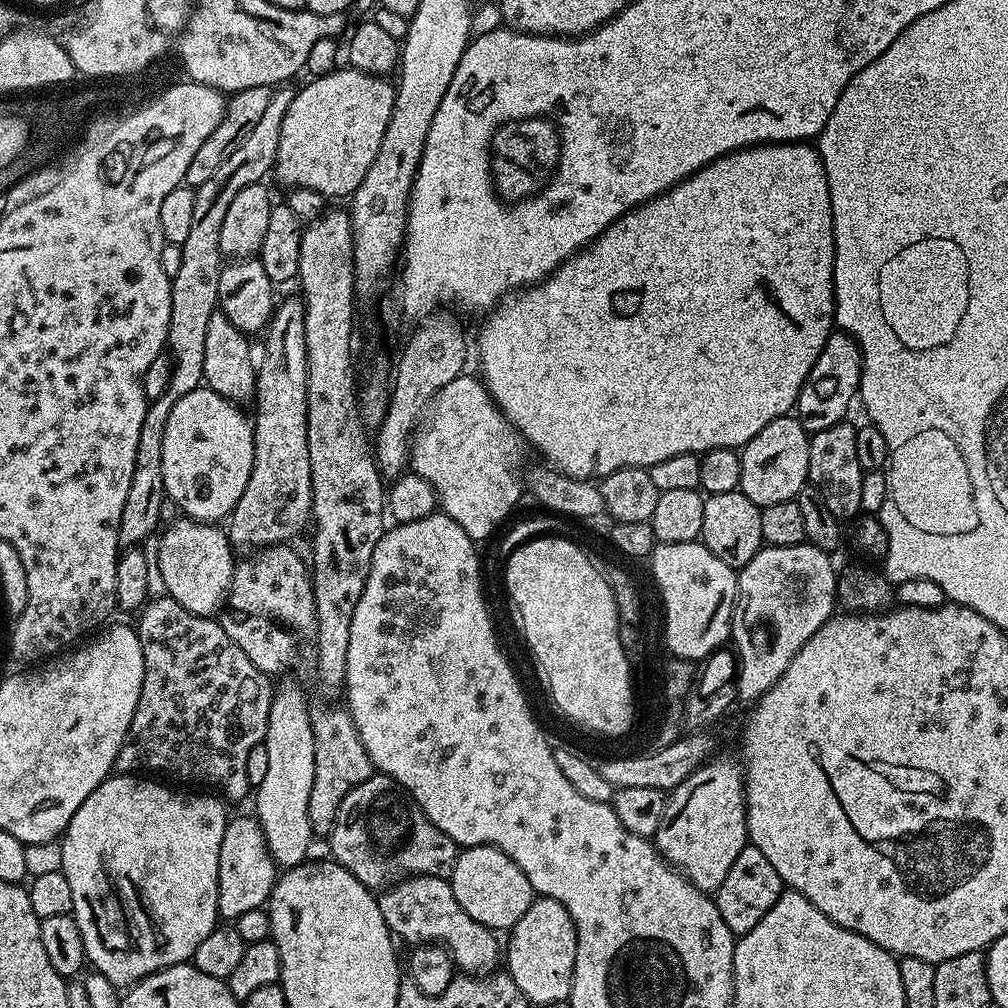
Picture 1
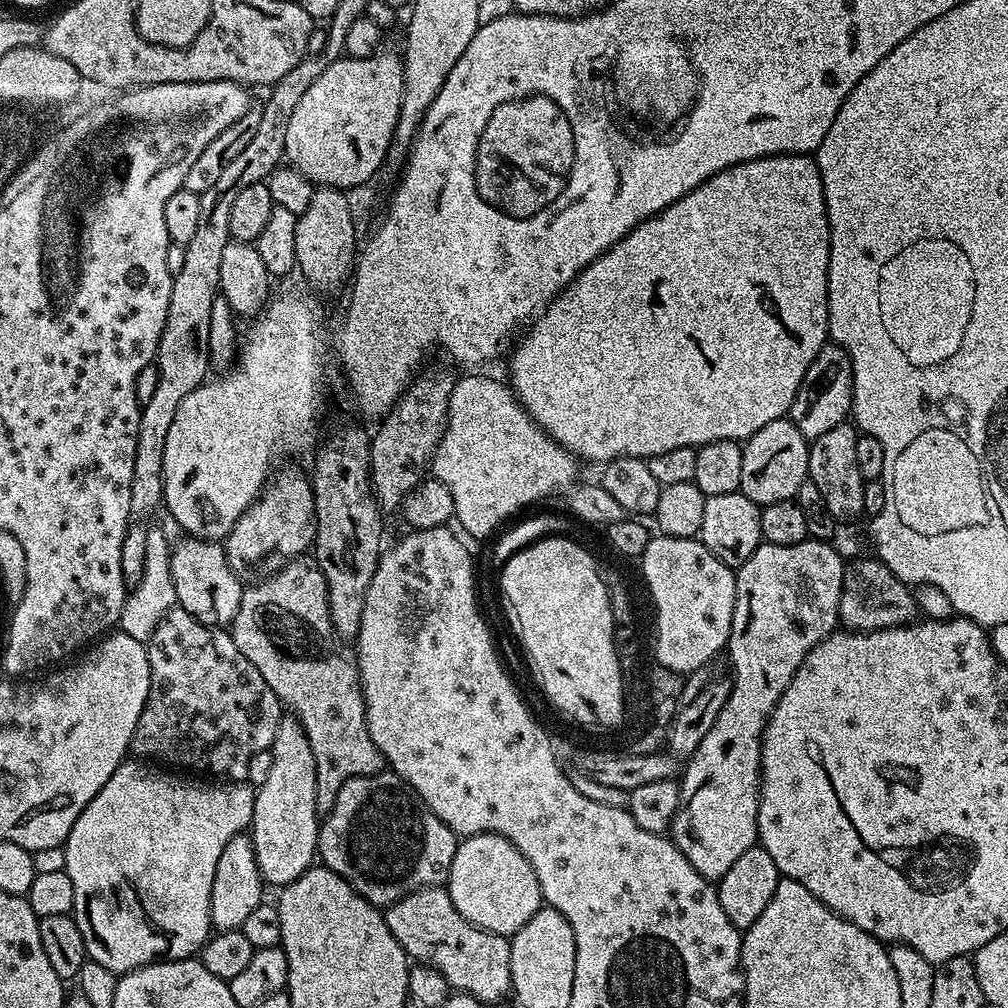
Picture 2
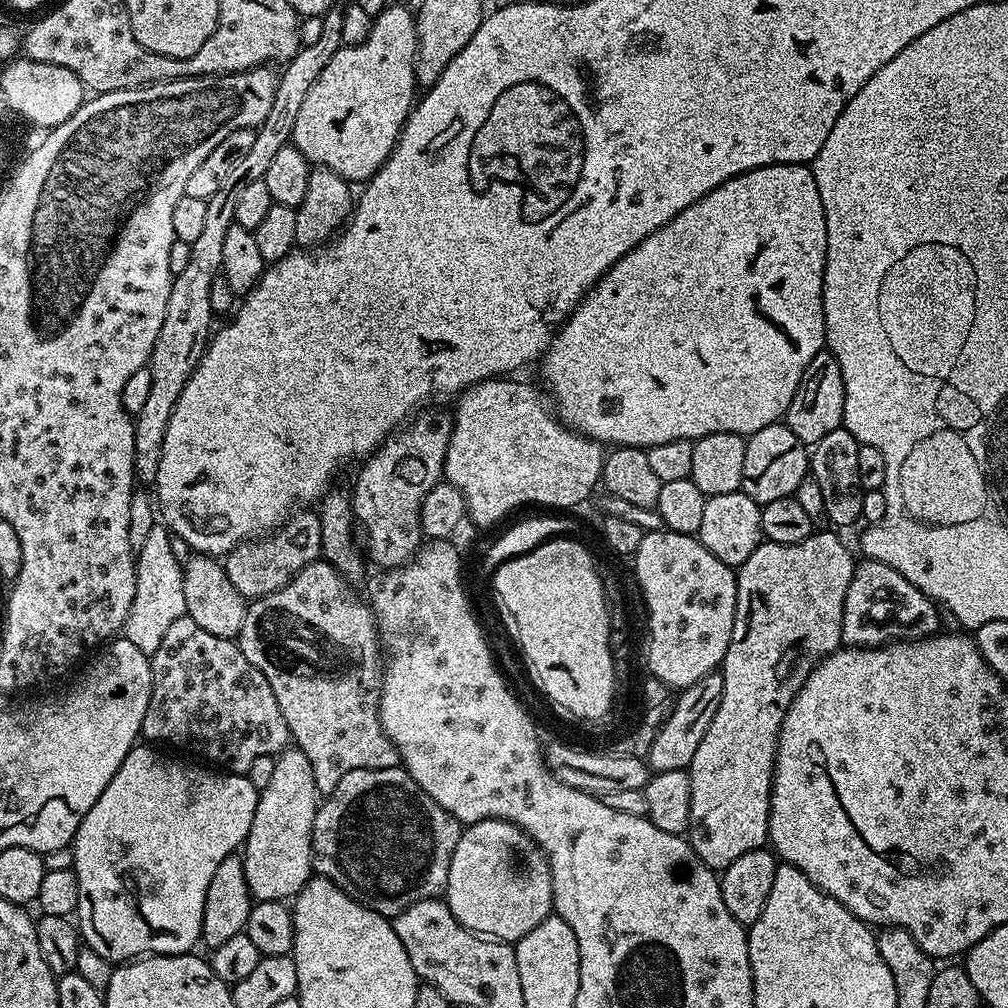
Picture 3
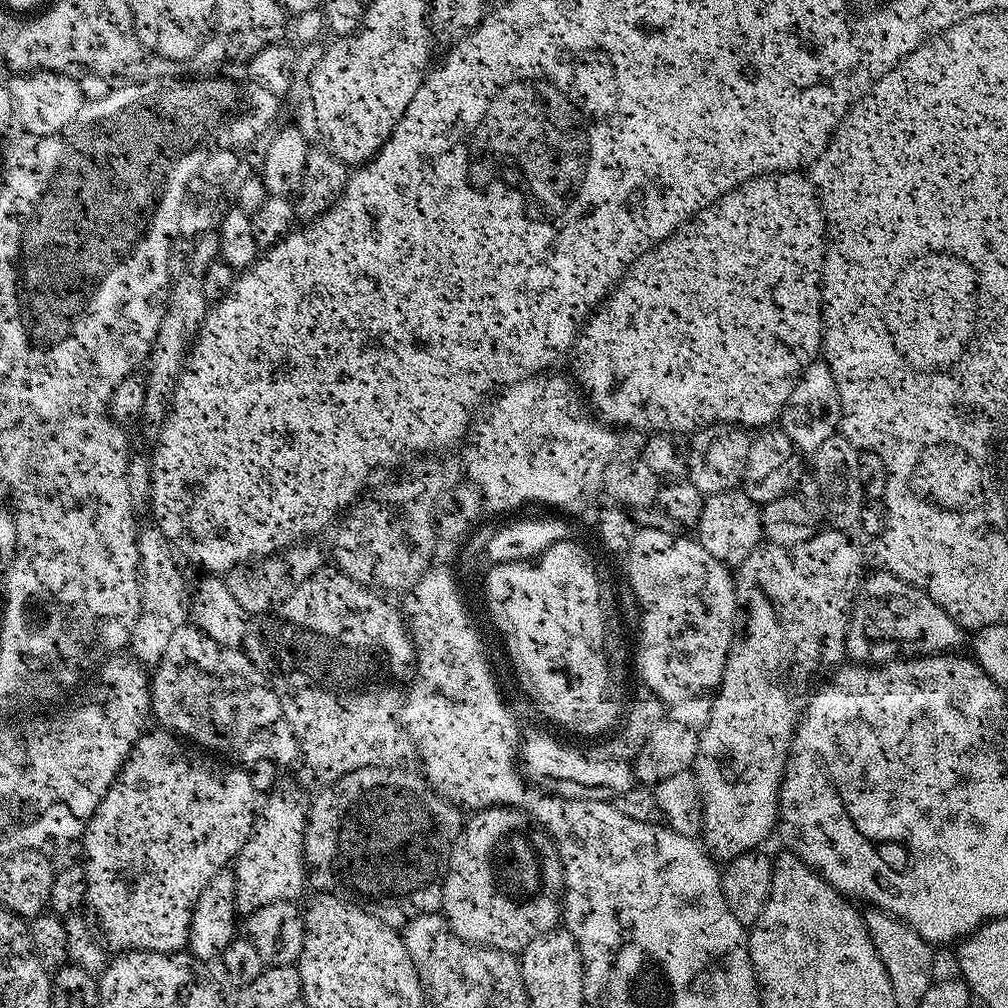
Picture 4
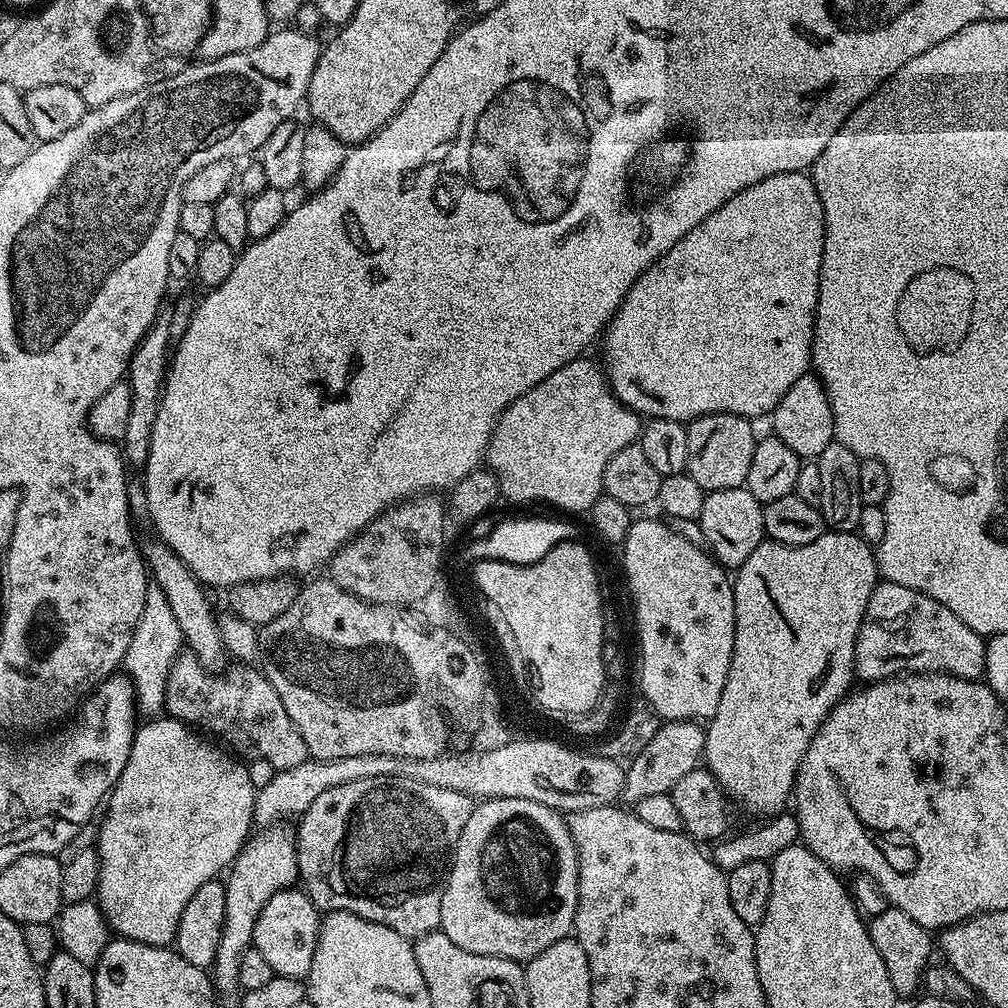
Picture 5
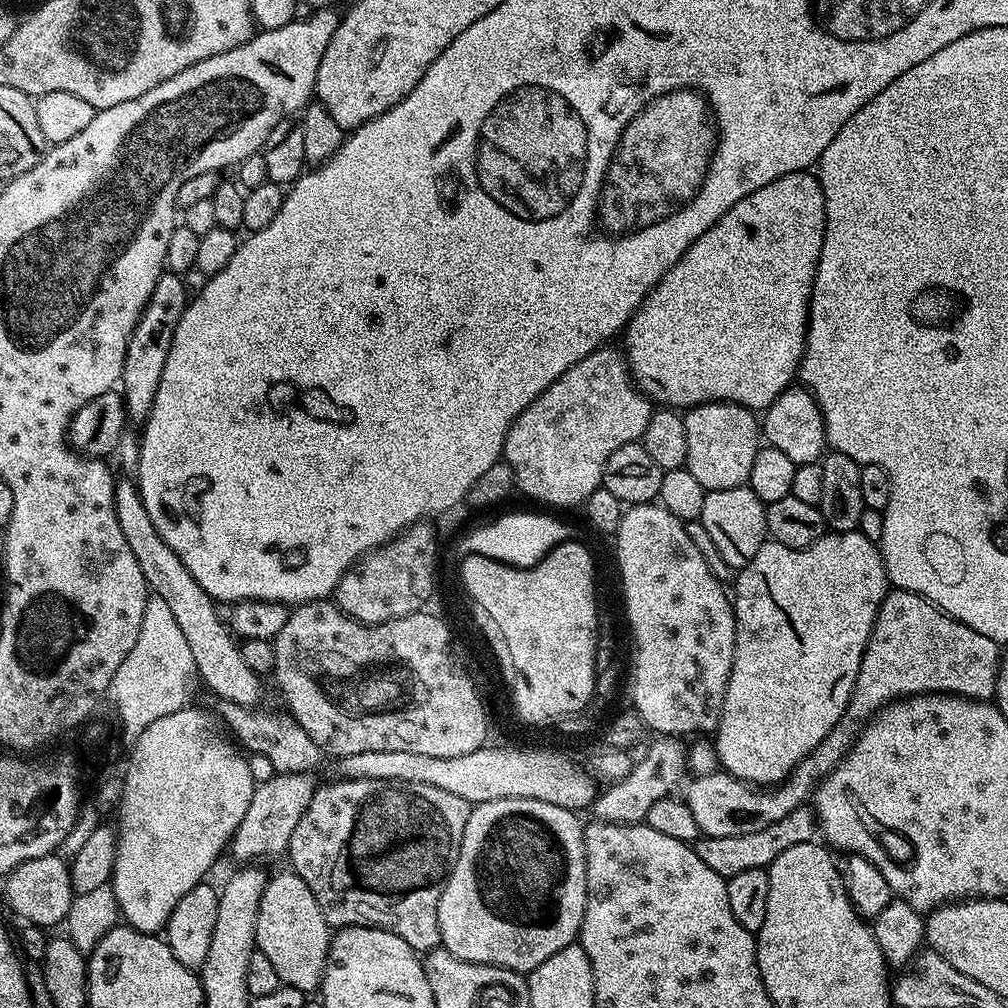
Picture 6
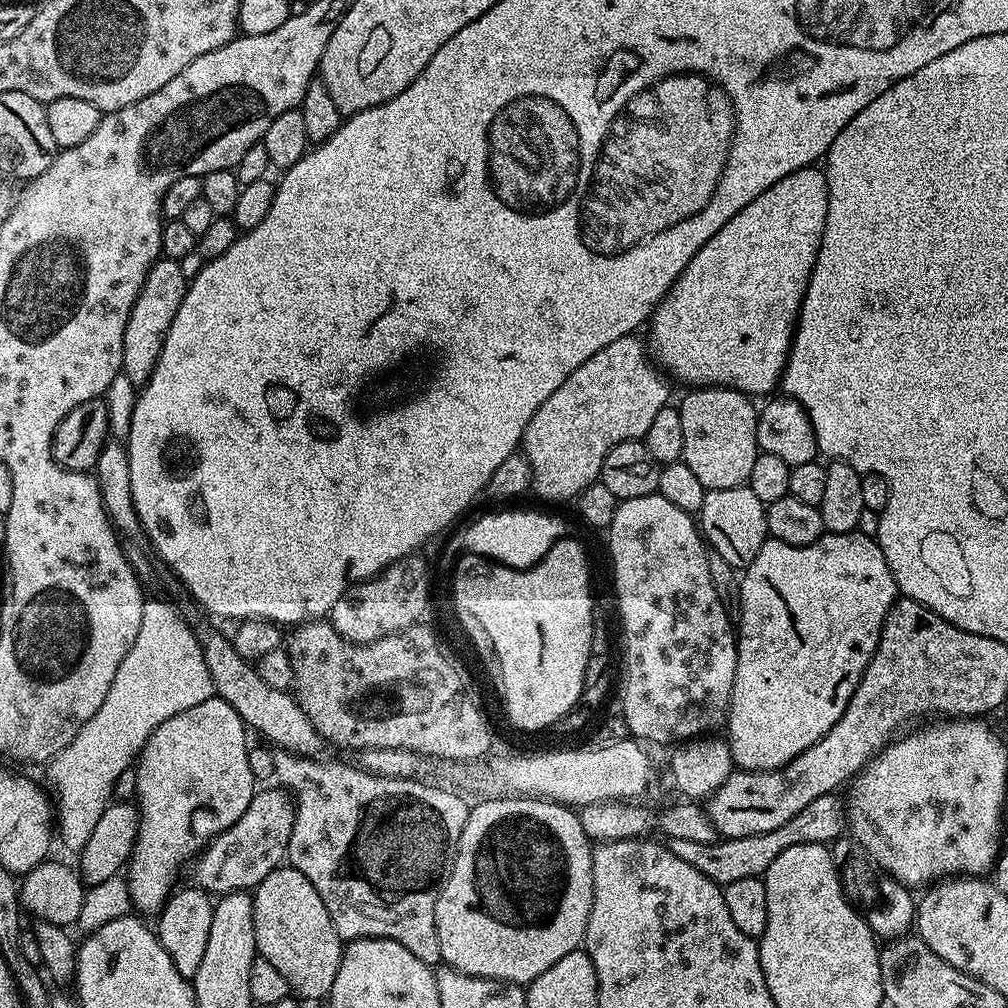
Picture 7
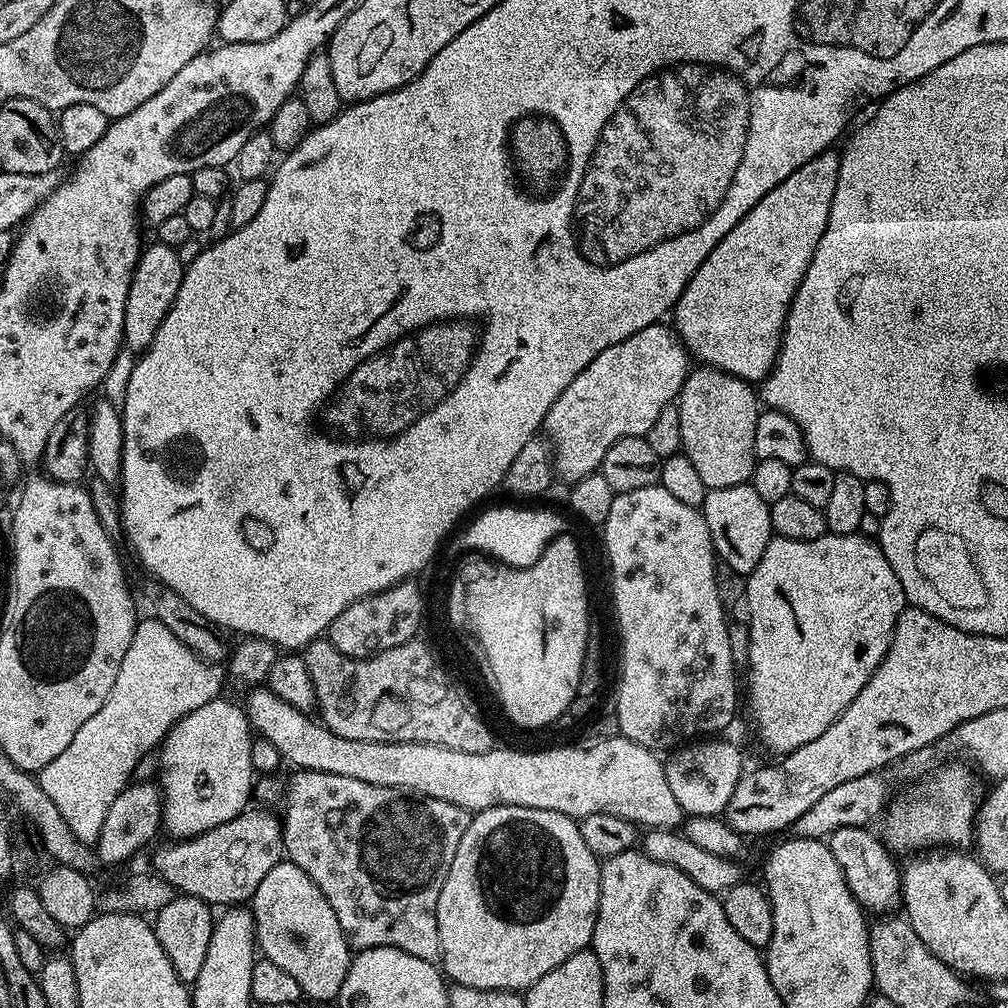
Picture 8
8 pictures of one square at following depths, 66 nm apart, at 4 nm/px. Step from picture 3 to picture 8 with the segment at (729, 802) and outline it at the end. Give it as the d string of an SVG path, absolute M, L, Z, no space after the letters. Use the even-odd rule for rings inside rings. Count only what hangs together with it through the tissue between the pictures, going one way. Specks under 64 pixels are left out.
M825 534L798 542L790 538L776 536L766 546L766 554L762 554L762 562L749 572L747 577L749 596L749 654L746 663L748 669L748 712L752 715L752 720L756 723L756 732L760 735L760 740L772 752L787 754L798 750L798 746L806 746L806 742L814 742L818 734L826 730L858 698L862 686L870 682L874 670L884 660L886 650L892 641L892 631L896 629L896 620L901 616L906 607L902 582L898 582L898 574L890 570L890 562L886 562L886 554L882 554L879 543L875 539L862 536L834 536Z

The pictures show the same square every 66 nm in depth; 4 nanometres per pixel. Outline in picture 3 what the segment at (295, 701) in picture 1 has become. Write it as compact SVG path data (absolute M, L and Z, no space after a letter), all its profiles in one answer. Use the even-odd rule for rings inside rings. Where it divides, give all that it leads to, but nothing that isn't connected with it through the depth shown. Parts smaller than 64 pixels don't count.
M295 746L285 748L276 756L274 774L265 788L259 789L258 806L254 810L254 822L250 822L248 837L242 845L242 859L246 886L253 901L282 900L291 901L306 886L306 882L313 879L312 867L312 831L314 818L318 811L318 793L314 782L314 769L310 767L310 758L302 754L302 750Z

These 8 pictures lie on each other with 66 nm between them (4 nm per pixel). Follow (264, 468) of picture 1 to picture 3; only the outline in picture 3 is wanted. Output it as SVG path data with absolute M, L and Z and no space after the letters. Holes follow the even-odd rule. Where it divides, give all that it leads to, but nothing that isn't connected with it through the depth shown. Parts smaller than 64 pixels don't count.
M300 510L284 521L279 529L255 542L245 542L223 557L222 565L227 578L248 602L260 600L286 586L310 562L321 559L322 526L319 515L312 510Z

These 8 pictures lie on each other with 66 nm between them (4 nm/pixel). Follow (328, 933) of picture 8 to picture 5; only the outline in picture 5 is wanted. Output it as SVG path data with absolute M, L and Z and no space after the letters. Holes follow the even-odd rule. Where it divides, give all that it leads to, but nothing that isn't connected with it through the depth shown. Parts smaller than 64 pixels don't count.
M296 886L282 890L278 894L274 894L274 898L270 898L270 902L266 902L266 906L262 906L262 910L258 914L258 922L254 922L252 947L258 950L258 954L262 954L262 958L266 958L273 974L303 981L309 970L312 969L314 950L320 937L321 919L321 913L312 905L312 899L308 897L307 892Z

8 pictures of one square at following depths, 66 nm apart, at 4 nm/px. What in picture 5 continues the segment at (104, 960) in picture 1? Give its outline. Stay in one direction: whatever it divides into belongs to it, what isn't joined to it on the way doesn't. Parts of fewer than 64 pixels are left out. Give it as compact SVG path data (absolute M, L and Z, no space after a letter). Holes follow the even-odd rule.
M160 718L149 719L152 720L149 724L141 723L137 727L130 746L130 758L126 758L126 766L122 766L122 774L118 778L118 782L106 797L106 807L103 809L103 812L105 811L104 821L100 824L98 839L94 845L96 851L100 853L100 881L96 887L95 899L98 901L102 915L107 920L109 929L117 937L143 944L153 944L162 948L175 941L178 922L182 918L182 910L186 906L186 902L190 902L190 898L194 898L195 892L201 886L206 886L206 882L217 879L235 860L236 855L244 849L244 844L248 841L254 828L252 815L258 790L250 782L247 767L235 755L229 754L223 747L217 746L215 743L207 744L203 740L205 737L199 731L193 730L181 720L156 719Z

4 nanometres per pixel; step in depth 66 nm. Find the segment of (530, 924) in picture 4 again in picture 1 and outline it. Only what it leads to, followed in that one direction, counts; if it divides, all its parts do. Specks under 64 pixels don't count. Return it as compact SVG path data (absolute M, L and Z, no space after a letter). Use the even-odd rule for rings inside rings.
M489 844L464 848L452 867L450 883L454 898L458 898L458 906L462 906L474 922L482 922L482 926L493 930L511 930L518 918L530 910L534 899L530 878L526 878L524 871L509 856L502 854L502 850Z

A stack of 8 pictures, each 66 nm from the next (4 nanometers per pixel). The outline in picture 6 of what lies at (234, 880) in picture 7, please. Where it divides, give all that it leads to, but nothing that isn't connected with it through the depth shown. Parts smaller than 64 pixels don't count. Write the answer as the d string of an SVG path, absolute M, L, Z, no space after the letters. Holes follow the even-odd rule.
M282 772L274 778L270 778L270 782L256 784L252 789L250 807L246 810L246 818L242 818L238 830L232 835L230 856L232 852L233 858L241 860L239 863L244 866L251 865L253 862L264 862L260 860L268 860L271 856L283 857L288 851L290 834L294 830L294 826L298 826L298 822L305 819L312 796L318 787L317 781L312 781L312 778L307 772Z

